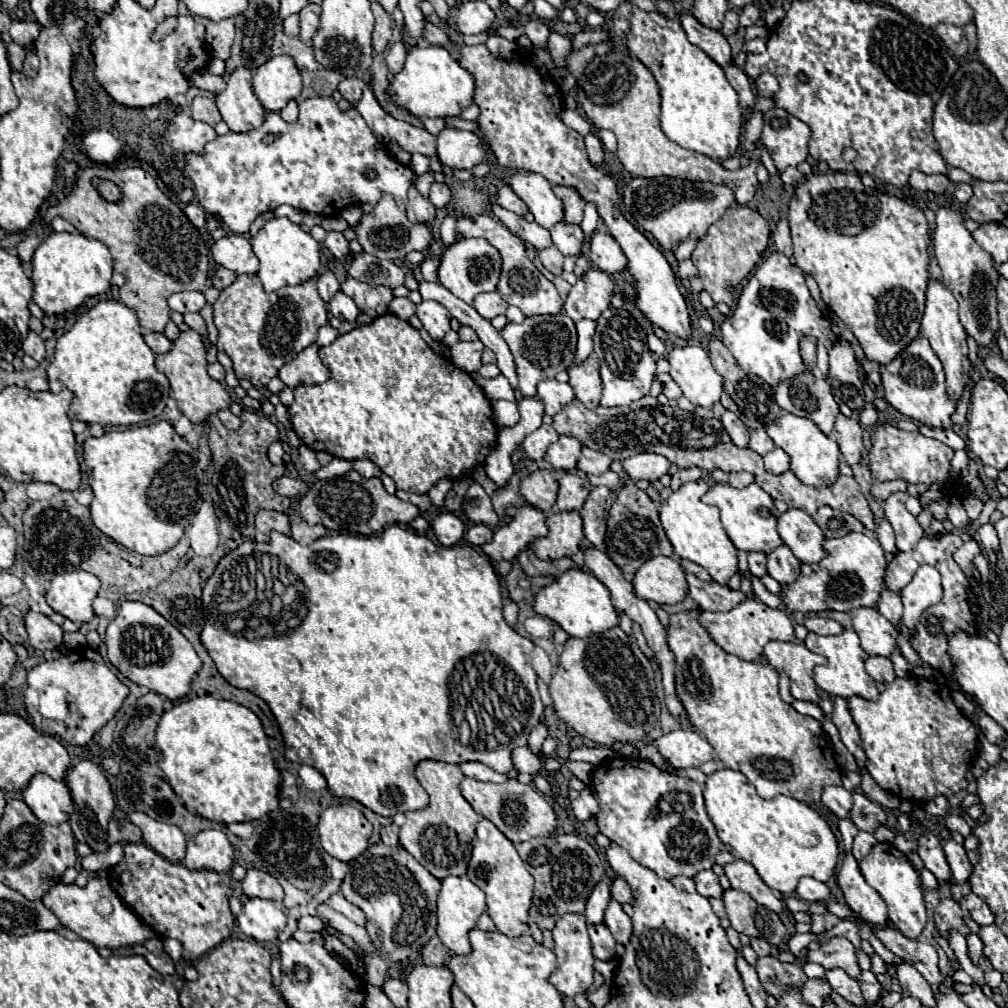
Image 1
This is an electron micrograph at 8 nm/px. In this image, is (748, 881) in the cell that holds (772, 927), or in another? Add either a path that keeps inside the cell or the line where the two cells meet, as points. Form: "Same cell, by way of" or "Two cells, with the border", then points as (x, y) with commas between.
Two cells, with the border (731, 888), (744, 891), (756, 903), (778, 914)

